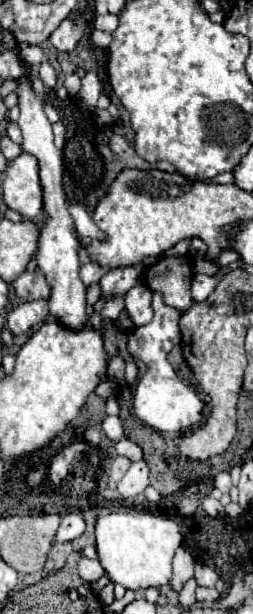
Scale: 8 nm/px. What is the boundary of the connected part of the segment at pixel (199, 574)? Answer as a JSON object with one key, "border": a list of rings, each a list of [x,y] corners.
{"border":[[[198,563],[198,565],[196,565],[196,575],[194,575],[194,579],[196,579],[196,583],[198,583],[198,585],[214,587],[214,583],[216,583],[218,575],[216,575],[210,567],[206,567],[206,565]]]}

